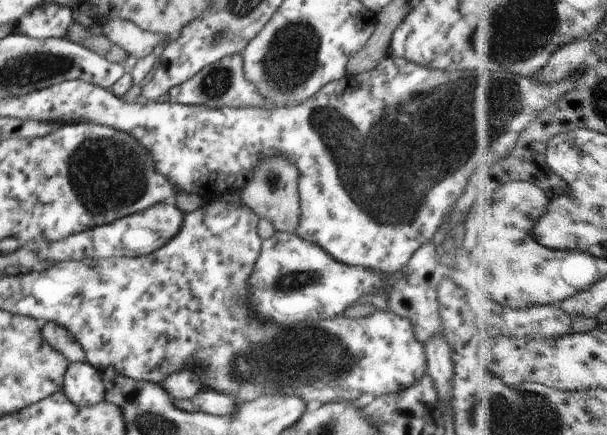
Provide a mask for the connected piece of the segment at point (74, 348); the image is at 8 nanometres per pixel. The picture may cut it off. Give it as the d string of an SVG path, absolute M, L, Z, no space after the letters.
M48 322L41 325L43 338L49 346L59 351L70 363L85 363L84 348L60 324Z

